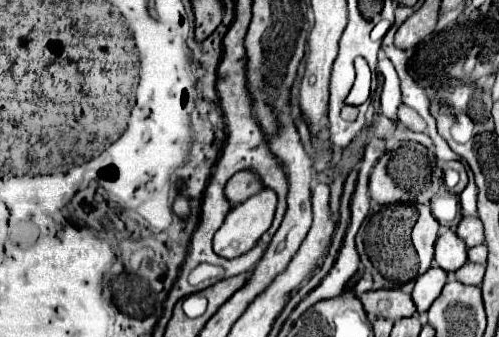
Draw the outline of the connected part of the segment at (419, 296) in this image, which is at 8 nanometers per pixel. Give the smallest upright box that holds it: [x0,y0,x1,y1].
[411,266,447,314]

